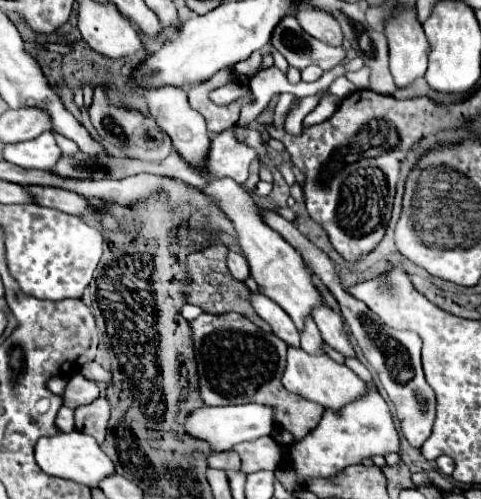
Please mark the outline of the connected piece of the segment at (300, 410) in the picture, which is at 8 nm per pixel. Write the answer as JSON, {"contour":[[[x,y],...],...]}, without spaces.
{"contour":[[[202,313],[190,321],[190,329],[200,377],[198,391],[206,405],[236,405],[256,401],[274,407],[274,423],[278,429],[292,433],[292,443],[304,439],[318,425],[324,407],[286,391],[280,383],[288,349],[282,339],[272,333],[264,333],[238,313]]]}

